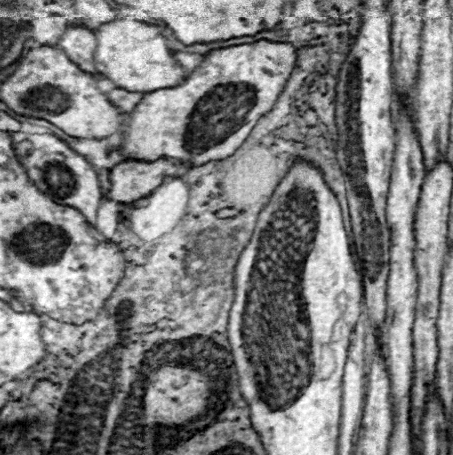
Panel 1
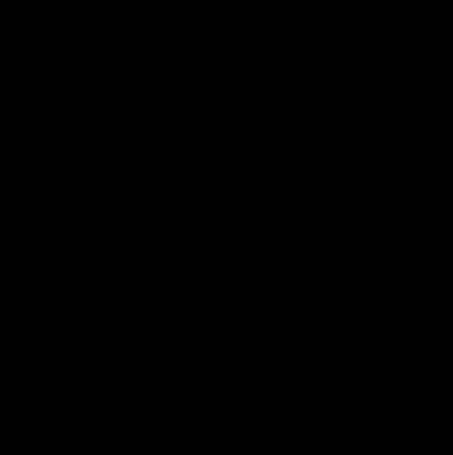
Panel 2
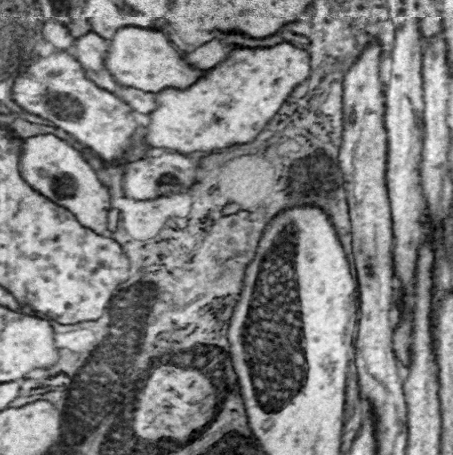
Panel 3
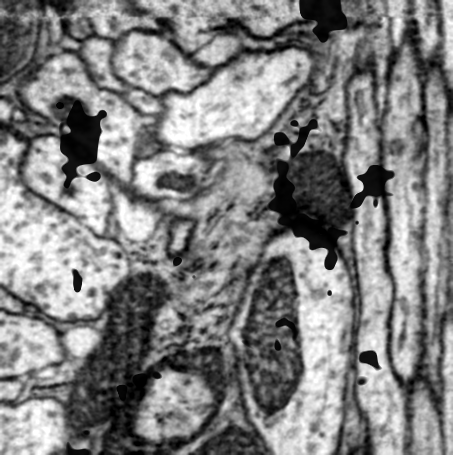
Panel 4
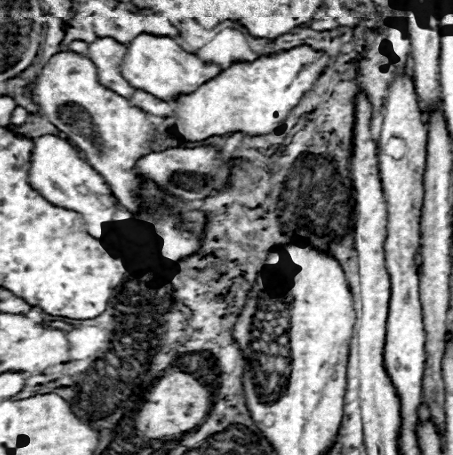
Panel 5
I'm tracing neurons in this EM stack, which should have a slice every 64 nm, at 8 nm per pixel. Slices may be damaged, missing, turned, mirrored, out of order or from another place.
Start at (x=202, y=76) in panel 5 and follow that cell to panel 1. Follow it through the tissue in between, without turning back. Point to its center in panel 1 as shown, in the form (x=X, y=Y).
(x=135, y=57)

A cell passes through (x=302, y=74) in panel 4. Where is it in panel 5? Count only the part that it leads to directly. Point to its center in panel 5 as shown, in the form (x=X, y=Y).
(x=250, y=97)

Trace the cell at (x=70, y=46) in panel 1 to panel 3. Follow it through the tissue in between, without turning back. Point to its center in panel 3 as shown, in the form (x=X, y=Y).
(x=92, y=51)

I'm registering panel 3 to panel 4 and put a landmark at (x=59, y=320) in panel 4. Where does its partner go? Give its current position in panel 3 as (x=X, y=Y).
(x=59, y=320)

